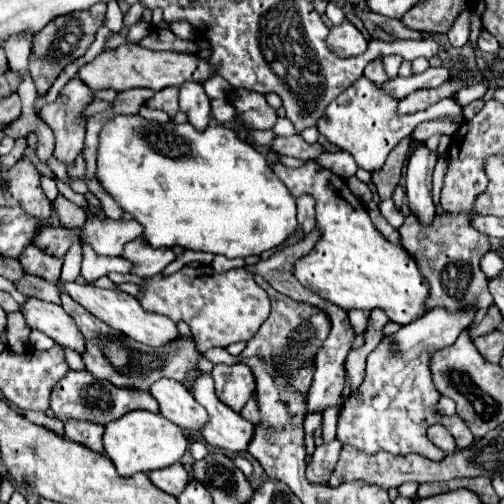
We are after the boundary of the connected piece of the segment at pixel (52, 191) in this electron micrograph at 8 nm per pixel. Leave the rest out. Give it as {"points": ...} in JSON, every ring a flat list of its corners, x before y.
{"points":[[41,174,41,186,45,195,53,203,59,194,55,180]]}

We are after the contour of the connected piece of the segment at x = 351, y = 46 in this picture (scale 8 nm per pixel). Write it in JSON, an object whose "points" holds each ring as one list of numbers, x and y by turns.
{"points":[[344,21,342,25,330,29,328,47,338,57,352,57,352,55,364,53,364,49,368,47,368,41,362,37,362,33,350,21]]}

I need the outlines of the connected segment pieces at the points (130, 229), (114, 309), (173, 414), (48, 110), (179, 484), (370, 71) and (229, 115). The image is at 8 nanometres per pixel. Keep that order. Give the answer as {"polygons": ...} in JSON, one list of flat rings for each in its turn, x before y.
{"polygons":[[[92,217,82,227,82,241,90,243,100,255,120,255,124,243,142,236,142,225,138,221,112,221]],[[62,279,56,281,56,287,60,293,68,293,74,301,78,301,84,309,88,309,92,315,100,317,102,321,106,321,108,325,112,325,114,329,122,329,122,333,126,333,128,337,140,341,140,343,146,343,146,345,164,345,166,341,172,341,178,337,178,329,176,329,176,323,164,315,156,315,156,313,150,313,146,309,142,309,140,301,134,299,132,295,124,293,124,291,110,291,110,289,100,289,96,287,94,283,76,283,76,281,70,281,70,283,64,283]],[[164,377,152,385,150,391,160,403,160,413,166,419,192,433,198,433,202,429,202,423,208,419,208,415,184,387,184,383]],[[70,79,56,101,46,103,40,109,40,117,50,125,56,135,54,157,70,167,84,149,84,131,86,123,78,123,84,107,90,103,92,91,78,79]],[[176,463,176,465,170,465,170,467,164,467,164,469,156,469,152,473,148,473,148,479,162,491,170,493,170,495,178,495,180,489,184,489,184,485,188,483,188,471]],[[382,57,370,61,370,63,366,65,366,69,364,69,364,75,366,75,372,83,388,81,388,77,386,77,386,73,384,73,384,69,382,69]],[[212,99,212,115,218,123,232,123,234,121,234,107,226,99]]]}

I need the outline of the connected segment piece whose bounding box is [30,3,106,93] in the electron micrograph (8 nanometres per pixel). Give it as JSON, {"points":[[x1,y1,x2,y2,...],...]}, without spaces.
{"points":[[96,3,86,11,74,11,68,15,60,15,52,19,42,31,36,33,34,47,32,47,32,59,30,59,30,73,36,83,38,93,46,93,50,85,54,83,54,79,60,75,60,71,68,63,72,63,74,59,86,53,86,49,96,37,98,27,104,23,104,15,106,15,106,3]]}

